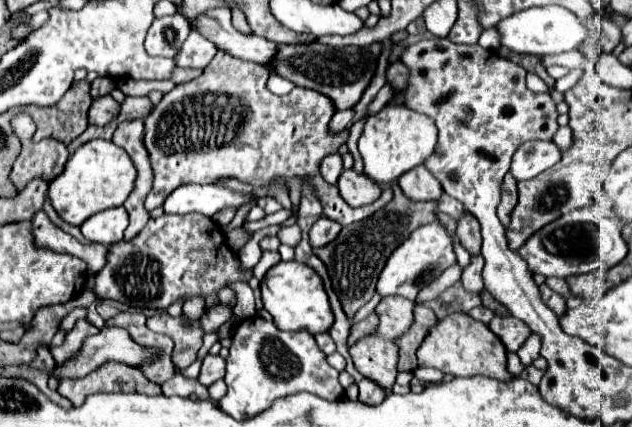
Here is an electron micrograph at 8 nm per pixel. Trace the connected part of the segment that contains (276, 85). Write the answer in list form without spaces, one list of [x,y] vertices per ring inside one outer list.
[[[271,75],[269,77],[269,91],[275,93],[275,95],[287,95],[295,85],[291,81],[285,81],[283,77],[279,75]]]

